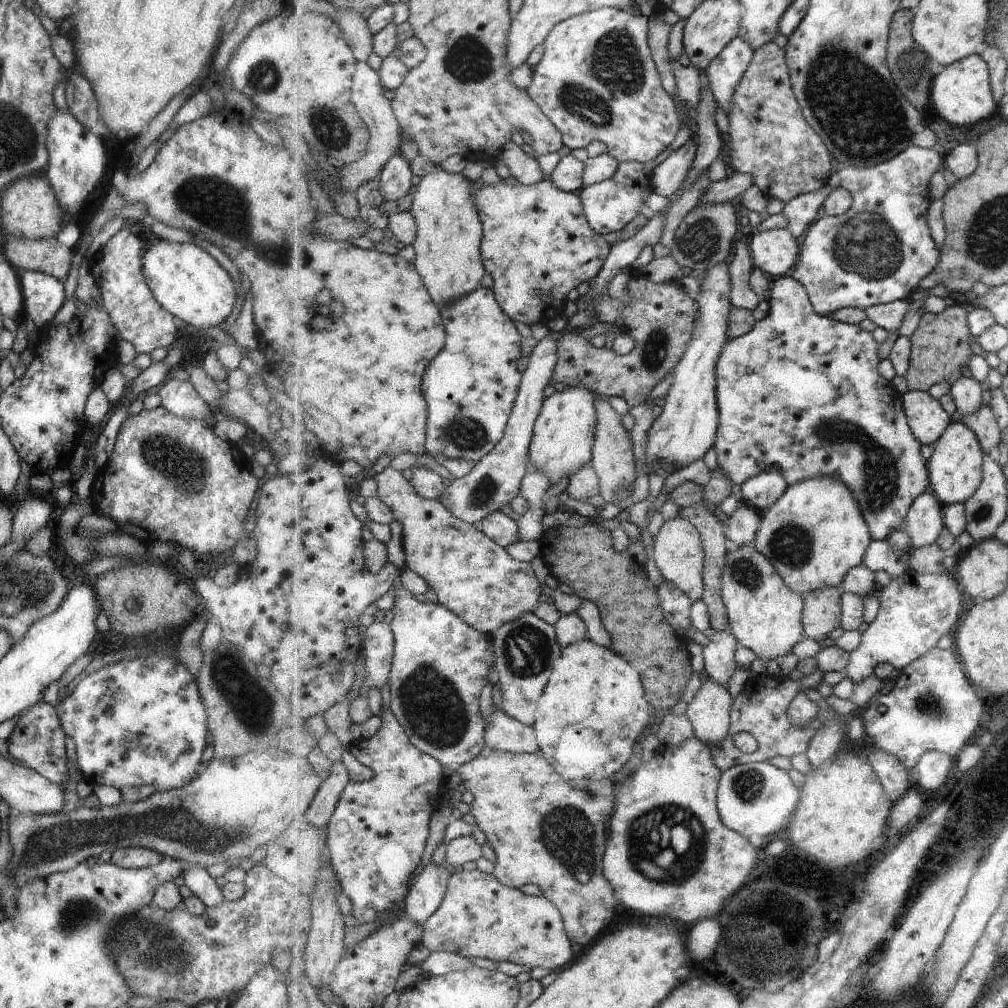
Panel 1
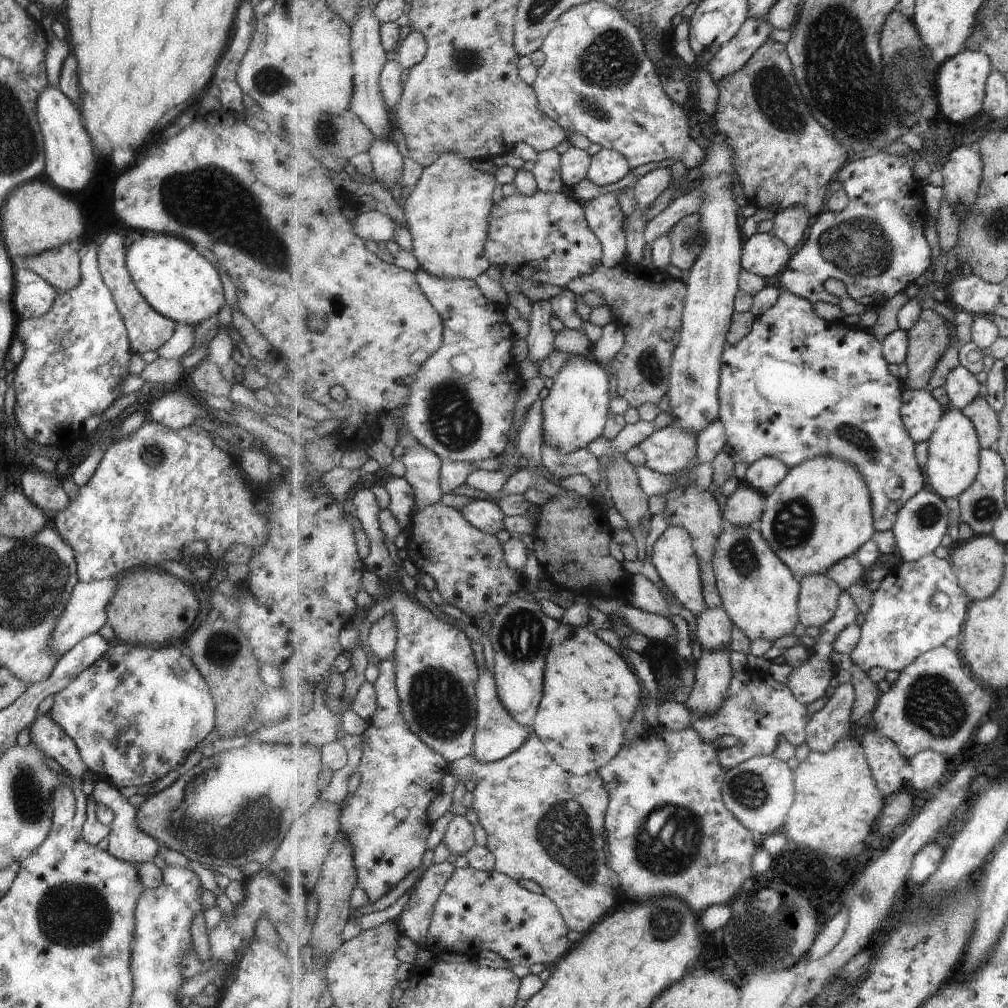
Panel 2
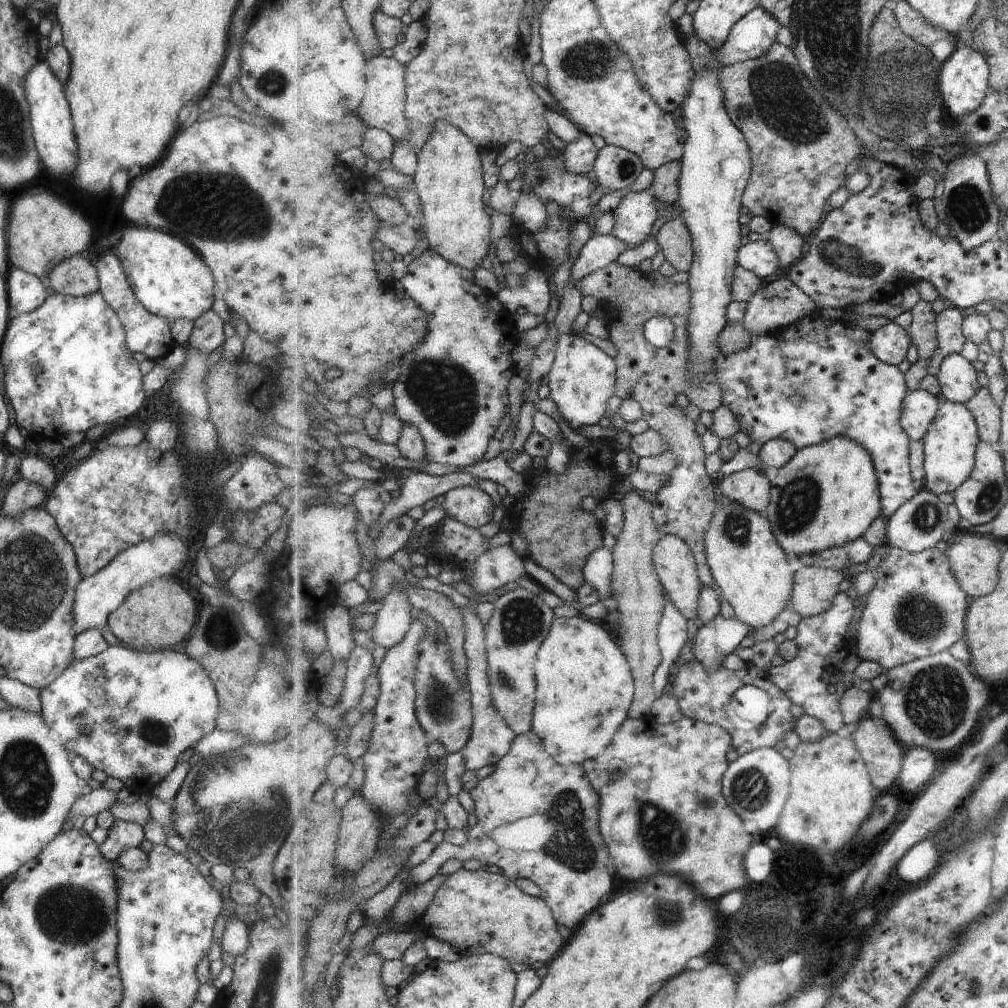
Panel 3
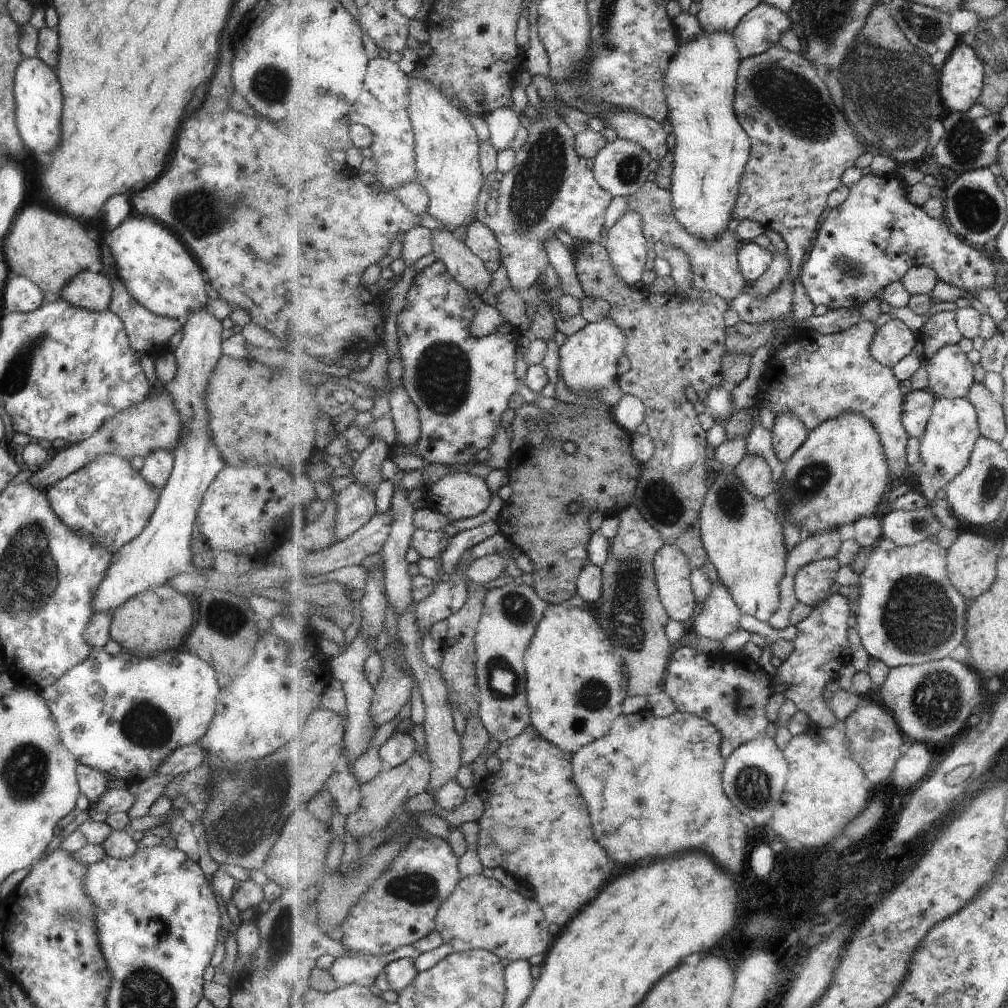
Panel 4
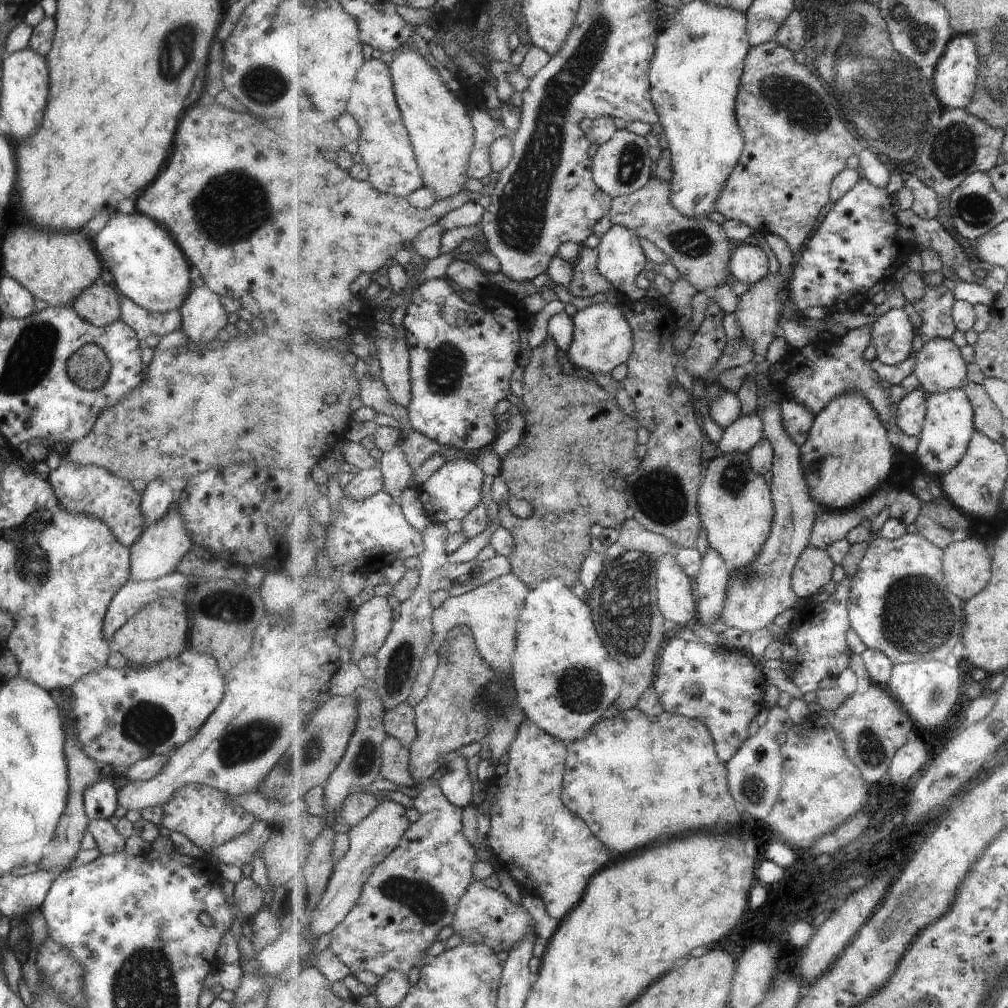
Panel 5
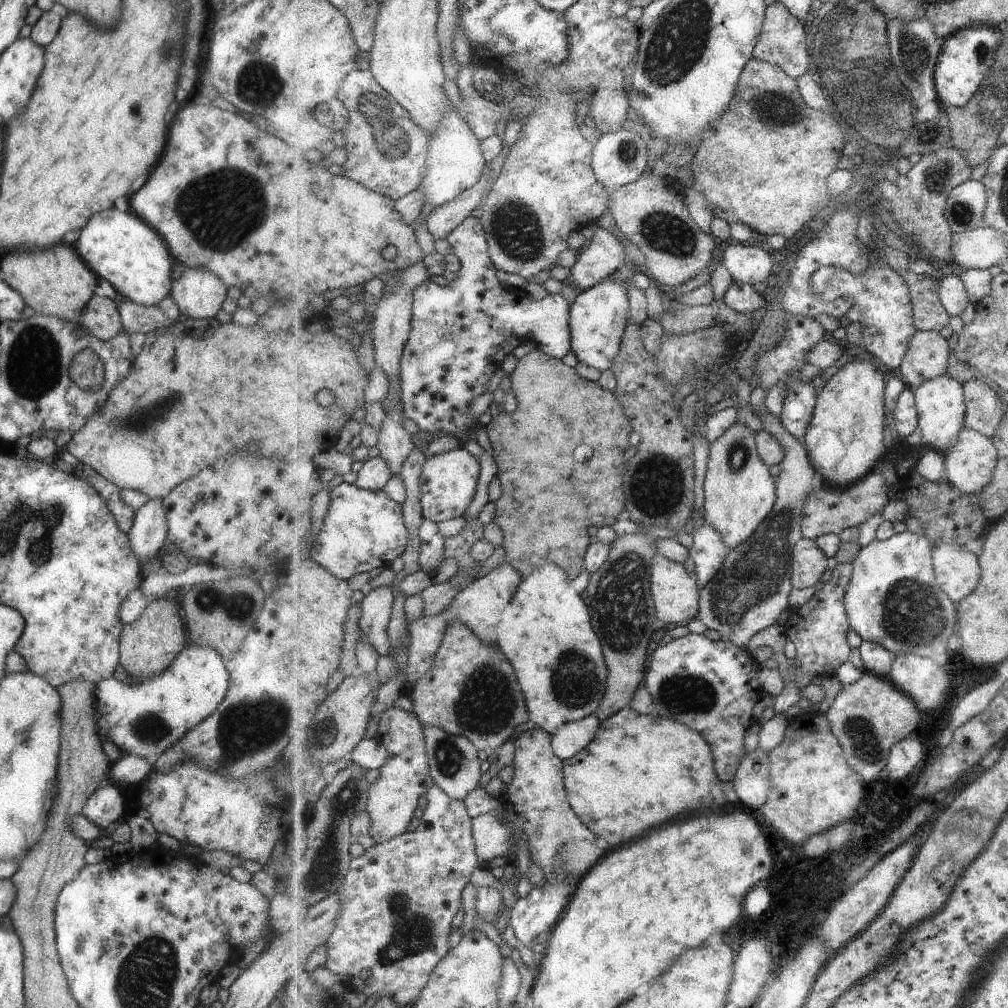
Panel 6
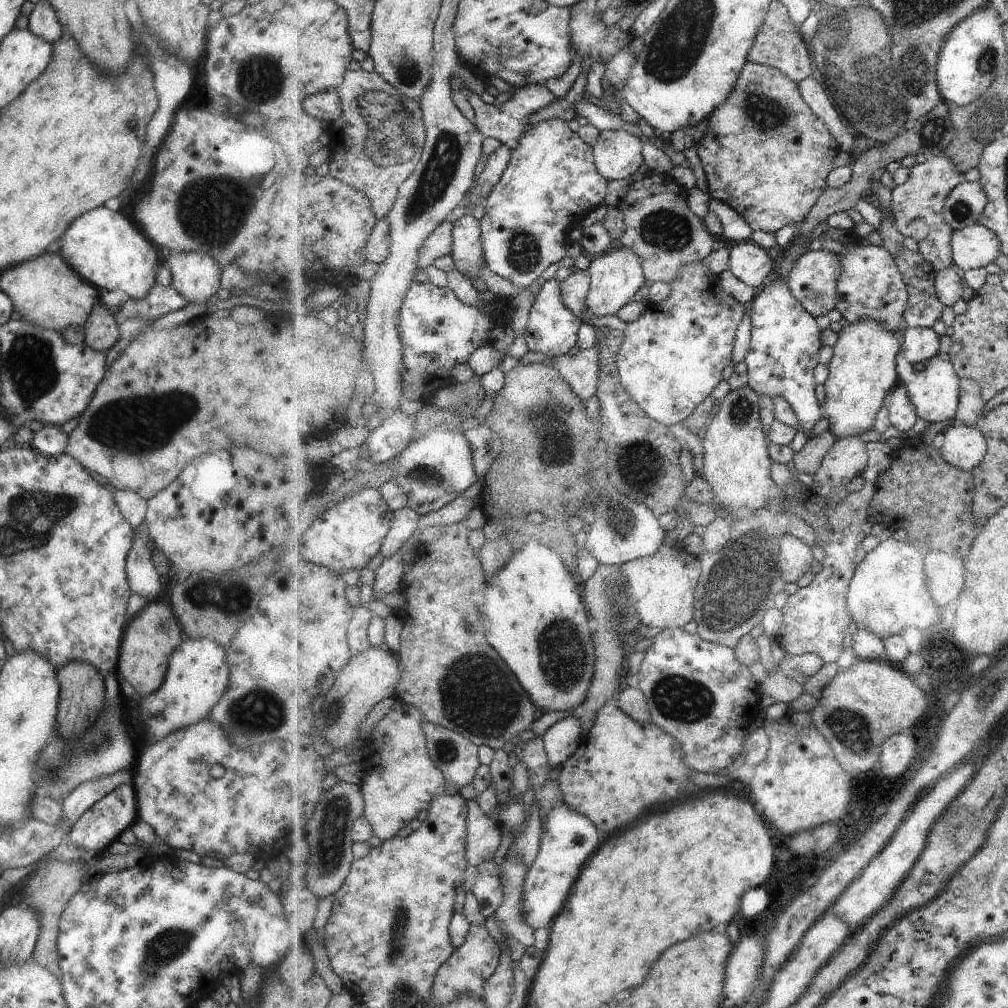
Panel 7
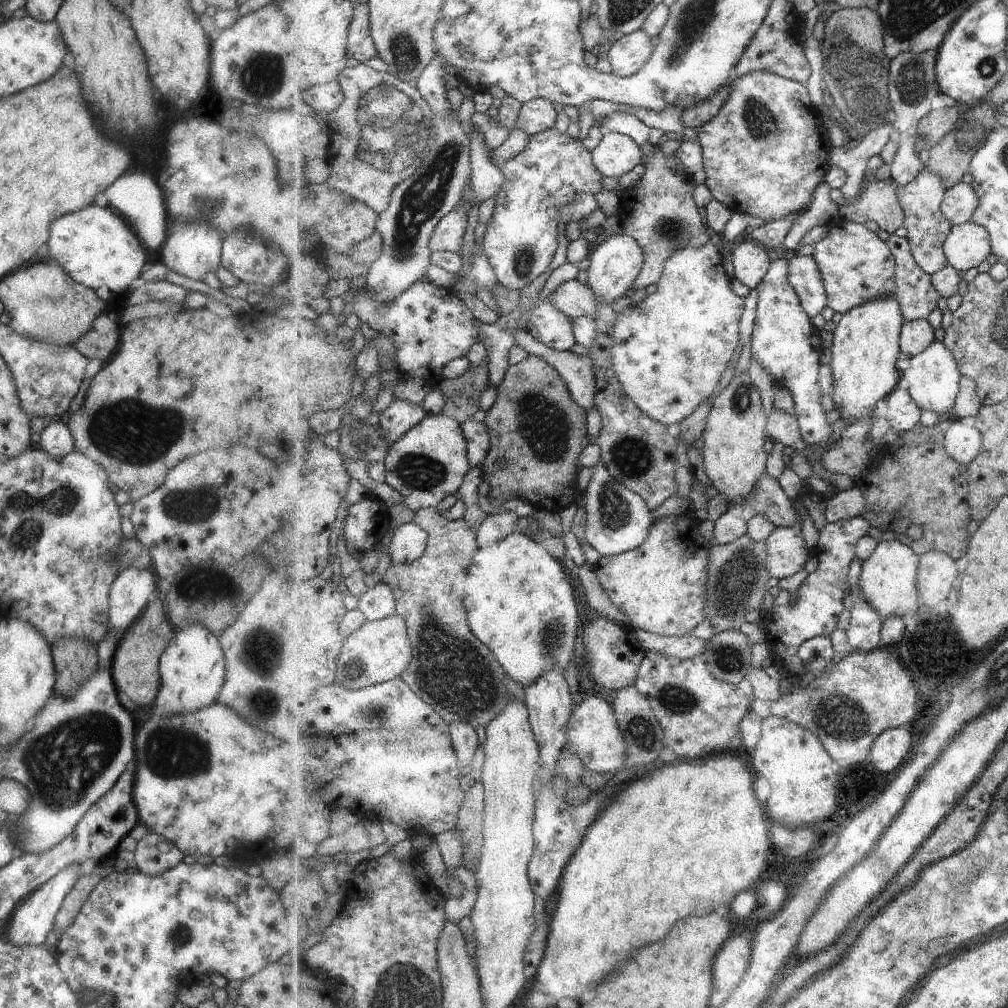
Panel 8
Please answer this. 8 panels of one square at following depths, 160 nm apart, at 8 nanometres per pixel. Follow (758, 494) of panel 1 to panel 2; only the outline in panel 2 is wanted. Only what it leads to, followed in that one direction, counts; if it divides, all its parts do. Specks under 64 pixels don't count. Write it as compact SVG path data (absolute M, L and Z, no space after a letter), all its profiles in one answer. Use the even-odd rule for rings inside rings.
M763 457L749 466L744 481L764 495L771 494L789 474L790 468L778 458Z

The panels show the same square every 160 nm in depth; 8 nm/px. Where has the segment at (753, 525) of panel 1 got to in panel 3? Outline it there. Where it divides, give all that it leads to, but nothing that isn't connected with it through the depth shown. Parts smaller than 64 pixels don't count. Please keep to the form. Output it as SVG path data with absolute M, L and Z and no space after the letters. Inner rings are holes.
M756 469L743 470L723 477L719 490L724 498L737 502L755 512L768 512L771 496L771 479Z

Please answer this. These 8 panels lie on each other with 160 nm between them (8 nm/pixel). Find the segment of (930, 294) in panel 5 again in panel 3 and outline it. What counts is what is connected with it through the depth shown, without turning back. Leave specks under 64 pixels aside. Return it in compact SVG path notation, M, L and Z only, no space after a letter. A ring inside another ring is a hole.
M947 304L939 314L936 314L932 324L936 328L936 350L927 366L928 375L937 377L943 360L946 360L949 354L961 354L963 351L968 340L963 332L965 314L966 312L954 307L953 304Z

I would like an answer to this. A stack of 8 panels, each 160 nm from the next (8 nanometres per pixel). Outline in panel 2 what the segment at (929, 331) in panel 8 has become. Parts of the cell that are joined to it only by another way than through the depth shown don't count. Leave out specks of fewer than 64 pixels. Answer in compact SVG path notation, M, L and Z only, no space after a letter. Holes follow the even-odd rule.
M959 365L948 376L948 383L945 386L951 402L955 408L963 410L979 397L981 384L977 376L963 365Z

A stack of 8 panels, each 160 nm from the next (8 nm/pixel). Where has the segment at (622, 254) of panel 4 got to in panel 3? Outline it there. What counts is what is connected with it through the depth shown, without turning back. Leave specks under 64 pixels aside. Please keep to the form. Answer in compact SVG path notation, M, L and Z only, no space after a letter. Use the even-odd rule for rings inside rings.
M649 189L621 198L613 211L615 228L611 235L623 240L623 244L629 244L631 249L649 240L658 219L655 200Z

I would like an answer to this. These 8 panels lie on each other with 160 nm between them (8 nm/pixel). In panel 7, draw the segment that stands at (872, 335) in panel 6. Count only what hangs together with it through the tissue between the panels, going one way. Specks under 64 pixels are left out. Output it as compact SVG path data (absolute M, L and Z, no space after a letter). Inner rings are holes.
M868 242L863 245L846 244L843 252L838 254L841 259L840 278L837 282L836 309L849 323L859 322L863 318L877 320L887 330L900 333L898 328L905 324L909 291L893 254L882 246Z

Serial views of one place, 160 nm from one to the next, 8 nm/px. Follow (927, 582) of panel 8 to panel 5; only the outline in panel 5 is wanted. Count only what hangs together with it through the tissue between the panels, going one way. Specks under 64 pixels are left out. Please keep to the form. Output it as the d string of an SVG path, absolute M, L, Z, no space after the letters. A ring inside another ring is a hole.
M971 536L950 544L944 550L947 586L963 600L982 593L991 580L991 556L987 548Z

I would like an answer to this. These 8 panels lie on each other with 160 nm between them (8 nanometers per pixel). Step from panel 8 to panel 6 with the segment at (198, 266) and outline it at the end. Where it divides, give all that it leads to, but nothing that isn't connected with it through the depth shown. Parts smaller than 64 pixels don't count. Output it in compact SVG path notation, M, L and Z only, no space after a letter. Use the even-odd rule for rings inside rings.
M195 266L178 267L169 295L182 318L213 318L226 294L227 287L209 270Z

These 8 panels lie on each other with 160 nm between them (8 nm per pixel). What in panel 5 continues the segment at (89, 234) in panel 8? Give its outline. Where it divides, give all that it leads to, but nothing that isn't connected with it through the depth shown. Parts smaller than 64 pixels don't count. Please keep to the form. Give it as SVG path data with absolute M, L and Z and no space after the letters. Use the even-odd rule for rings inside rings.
M139 212L127 216L119 216L119 214L111 216L107 226L103 226L103 230L90 242L103 270L108 270L112 274L117 292L132 300L137 306L149 312L166 313L178 310L190 293L192 287L186 258L182 256L180 248L170 234L148 216Z

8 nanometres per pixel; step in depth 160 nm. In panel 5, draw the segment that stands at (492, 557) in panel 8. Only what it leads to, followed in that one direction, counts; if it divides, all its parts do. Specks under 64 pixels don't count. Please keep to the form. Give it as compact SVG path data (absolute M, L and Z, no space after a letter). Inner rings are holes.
M553 577L530 591L518 622L519 650L512 660L515 660L513 678L520 705L527 718L565 745L583 742L587 734L593 732L593 728L603 720L607 708L617 702L625 681L622 664L607 652L591 616L591 608L584 599L571 592L564 578Z

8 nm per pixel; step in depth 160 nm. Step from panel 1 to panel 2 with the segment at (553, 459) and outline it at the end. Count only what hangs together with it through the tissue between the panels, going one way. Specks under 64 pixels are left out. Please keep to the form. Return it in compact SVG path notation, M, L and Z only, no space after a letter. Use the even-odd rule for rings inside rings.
M573 355L570 364L567 365L557 377L549 389L548 396L542 402L544 444L548 444L563 454L570 455L581 449L587 449L591 442L603 436L603 428L607 424L609 416L609 374L605 368L587 356Z

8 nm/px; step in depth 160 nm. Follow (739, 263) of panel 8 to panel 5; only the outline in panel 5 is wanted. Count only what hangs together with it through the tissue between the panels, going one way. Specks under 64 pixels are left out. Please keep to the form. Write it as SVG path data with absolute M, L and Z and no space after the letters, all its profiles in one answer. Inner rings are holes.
M742 244L732 254L730 270L734 279L752 285L767 278L769 258L763 248Z

